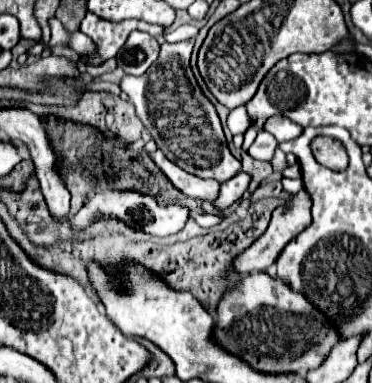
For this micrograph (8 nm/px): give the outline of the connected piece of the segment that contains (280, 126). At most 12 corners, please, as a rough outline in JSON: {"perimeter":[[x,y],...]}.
{"perimeter":[[270,117],[262,129],[278,143],[296,139],[302,133],[286,117]]}

